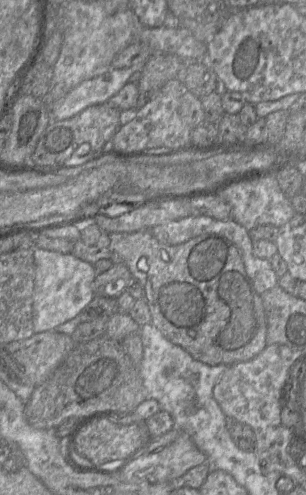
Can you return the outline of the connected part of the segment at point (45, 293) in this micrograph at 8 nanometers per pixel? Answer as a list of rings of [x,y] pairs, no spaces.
[[[35,248],[35,286],[33,291],[33,326],[35,333],[53,331],[59,325],[79,315],[95,296],[94,266],[82,261],[71,253]]]

